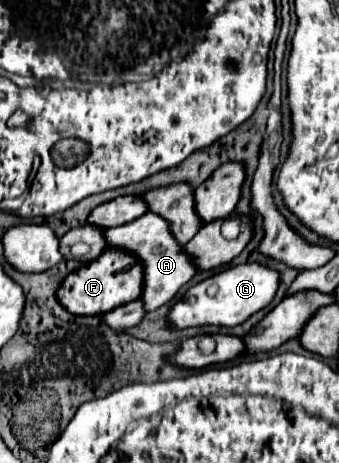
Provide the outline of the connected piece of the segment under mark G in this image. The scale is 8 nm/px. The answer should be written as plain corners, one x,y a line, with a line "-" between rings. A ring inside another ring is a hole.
251,261
243,265
235,265
215,273
213,277
193,285
183,299
179,299
169,315
173,327
197,327
197,325
223,325
235,327
247,321
253,313
265,309
279,289
279,271
271,269
263,263

